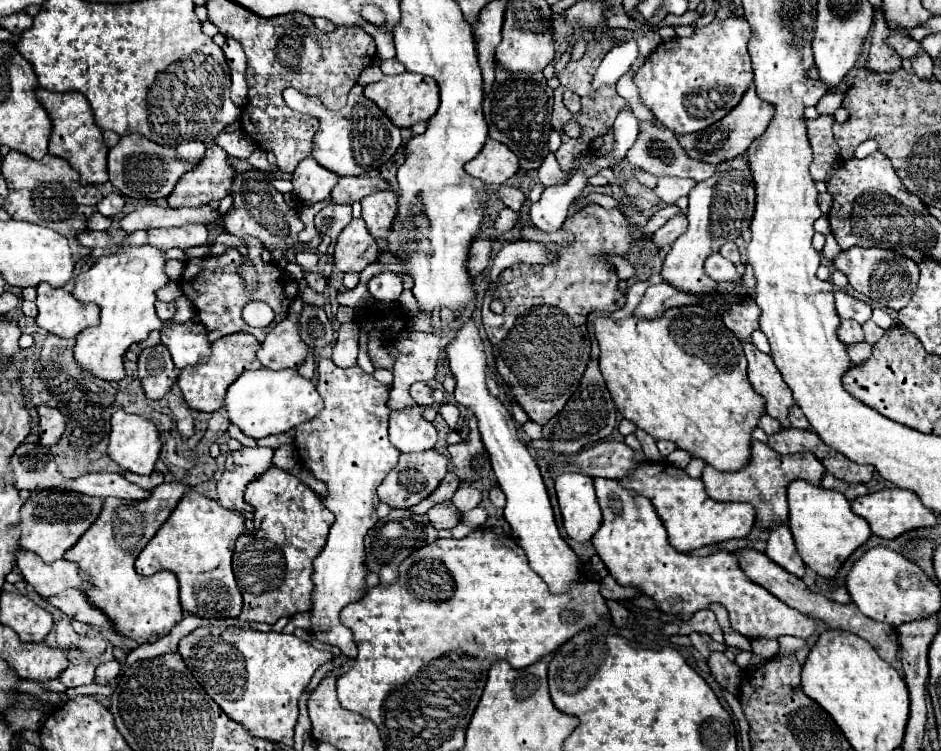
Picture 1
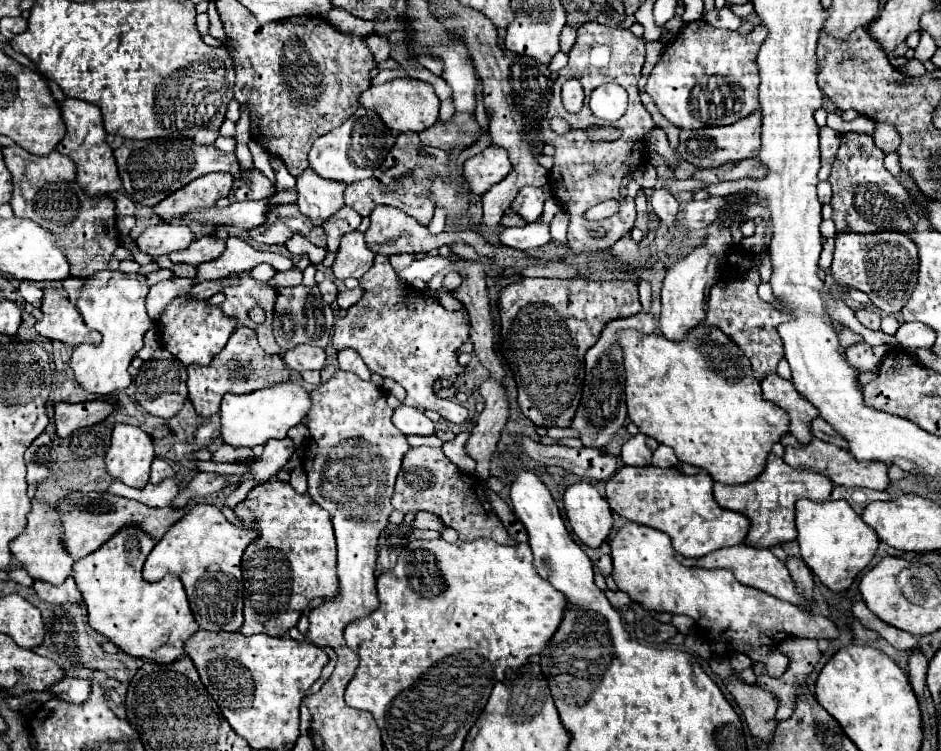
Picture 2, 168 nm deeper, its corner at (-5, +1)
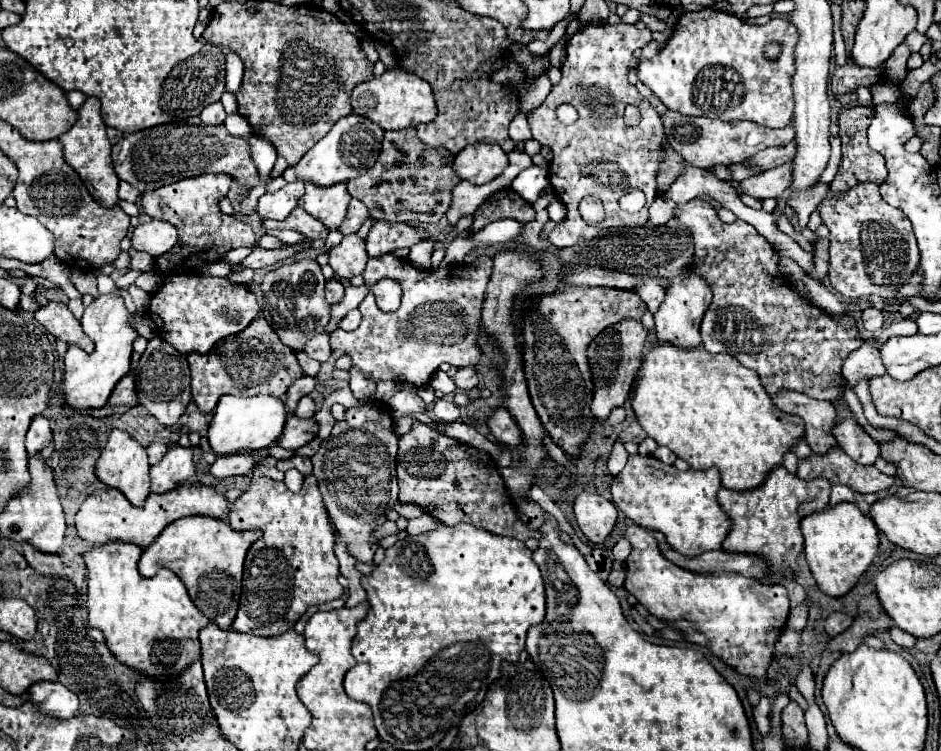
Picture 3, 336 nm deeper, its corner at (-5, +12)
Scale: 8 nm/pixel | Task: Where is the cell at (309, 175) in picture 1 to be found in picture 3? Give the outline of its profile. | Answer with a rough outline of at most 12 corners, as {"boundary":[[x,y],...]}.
{"boundary":[[305,183],[299,205],[327,229],[345,219],[351,195],[345,183]]}

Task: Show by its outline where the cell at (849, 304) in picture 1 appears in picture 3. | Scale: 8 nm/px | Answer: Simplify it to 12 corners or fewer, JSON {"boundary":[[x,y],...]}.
{"boundary":[[865,309],[861,319],[867,331],[883,327],[883,313]]}

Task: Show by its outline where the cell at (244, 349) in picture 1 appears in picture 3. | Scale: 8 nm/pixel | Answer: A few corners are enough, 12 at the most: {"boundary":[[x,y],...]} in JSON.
{"boundary":[[265,317],[189,353],[193,401],[283,397],[303,377]]}

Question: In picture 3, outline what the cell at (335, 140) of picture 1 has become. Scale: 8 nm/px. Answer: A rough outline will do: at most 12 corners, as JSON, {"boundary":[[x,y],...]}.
{"boundary":[[345,115],[283,173],[329,187],[375,165],[385,131]]}

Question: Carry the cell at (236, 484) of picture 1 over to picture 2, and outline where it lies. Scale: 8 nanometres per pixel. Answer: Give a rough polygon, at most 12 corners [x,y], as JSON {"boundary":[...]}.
{"boundary":[[269,440],[245,478],[269,480],[293,454],[293,440]]}

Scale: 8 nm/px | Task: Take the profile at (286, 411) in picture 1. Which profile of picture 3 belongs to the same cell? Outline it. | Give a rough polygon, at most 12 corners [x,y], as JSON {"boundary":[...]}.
{"boundary":[[223,395],[209,425],[219,455],[265,449],[281,435],[285,401]]}

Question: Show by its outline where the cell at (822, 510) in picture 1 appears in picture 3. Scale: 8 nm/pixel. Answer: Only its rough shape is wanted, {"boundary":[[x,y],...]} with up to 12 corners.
{"boundary":[[853,503],[801,519],[805,559],[831,597],[871,565],[879,529]]}

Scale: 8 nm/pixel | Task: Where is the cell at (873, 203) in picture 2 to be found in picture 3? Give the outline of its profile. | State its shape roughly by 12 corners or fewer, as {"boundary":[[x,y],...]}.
{"boundary":[[869,107],[841,109],[843,159],[831,193],[887,181],[885,159],[867,145]]}

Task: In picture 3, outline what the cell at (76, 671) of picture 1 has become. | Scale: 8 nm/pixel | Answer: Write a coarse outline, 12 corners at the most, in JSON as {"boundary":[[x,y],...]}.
{"boundary":[[39,681],[29,693],[45,715],[69,719],[77,693],[59,681]]}

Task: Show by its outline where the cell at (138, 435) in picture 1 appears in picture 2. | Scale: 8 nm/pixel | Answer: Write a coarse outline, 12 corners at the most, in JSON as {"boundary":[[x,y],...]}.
{"boundary":[[113,428],[105,458],[111,478],[145,488],[153,442],[141,428]]}

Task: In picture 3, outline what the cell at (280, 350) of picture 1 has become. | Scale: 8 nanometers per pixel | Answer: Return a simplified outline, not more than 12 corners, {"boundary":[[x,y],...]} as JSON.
{"boundary":[[315,335],[303,349],[319,363],[329,361],[329,335]]}

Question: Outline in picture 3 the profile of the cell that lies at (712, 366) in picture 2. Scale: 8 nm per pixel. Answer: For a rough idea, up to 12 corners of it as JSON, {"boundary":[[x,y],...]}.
{"boundary":[[647,345],[643,431],[723,487],[803,437],[729,353]]}

